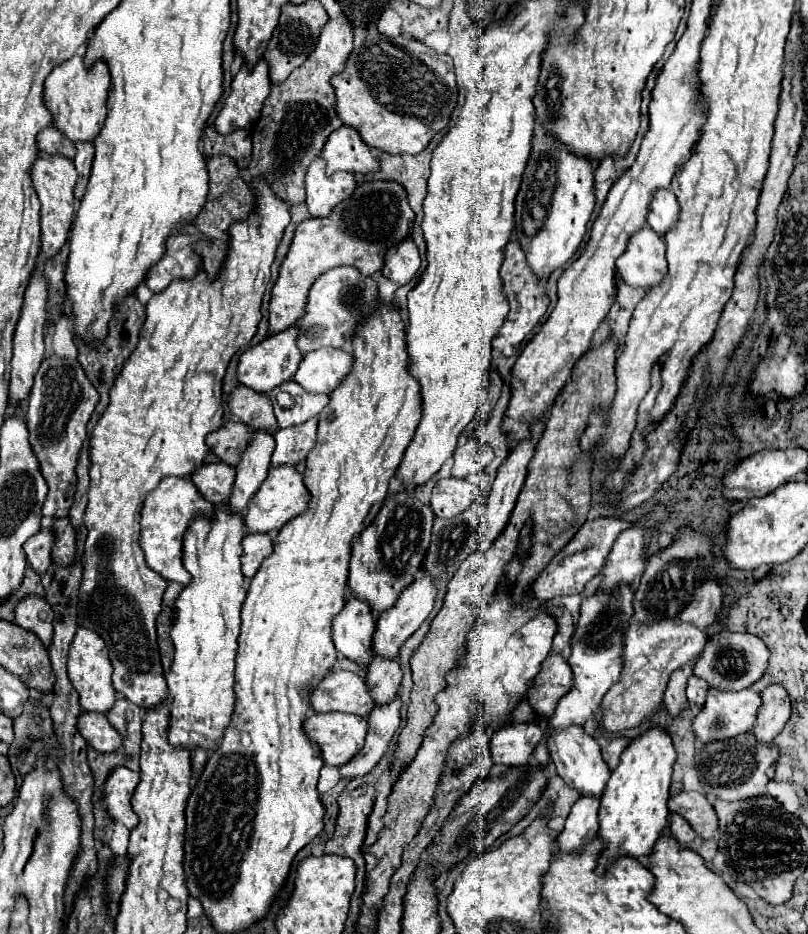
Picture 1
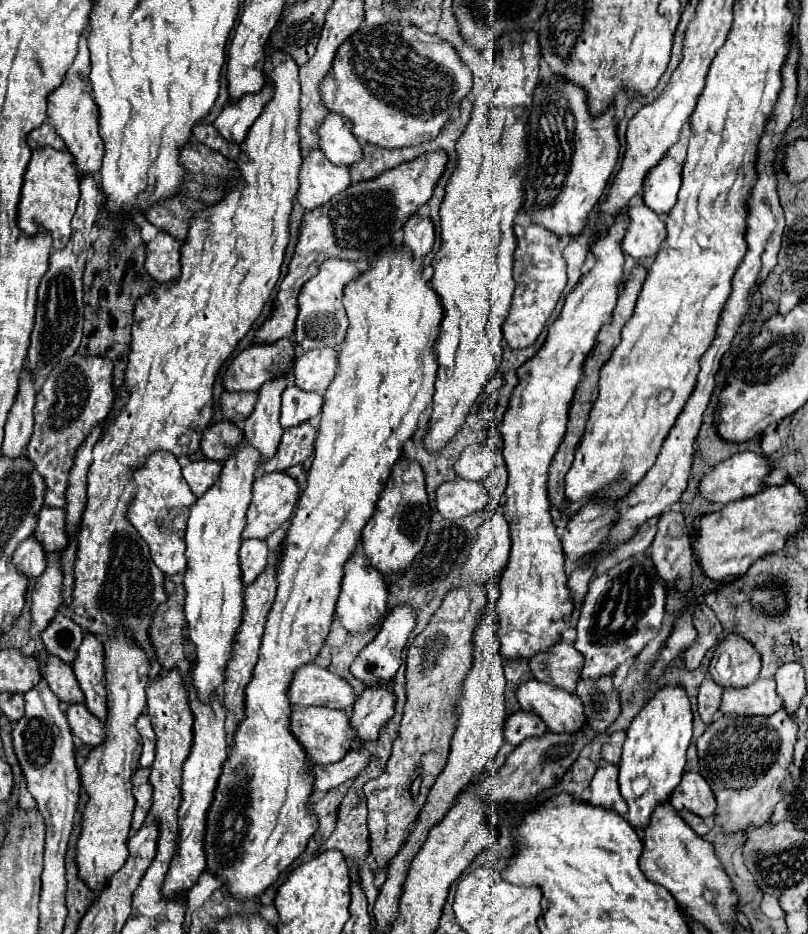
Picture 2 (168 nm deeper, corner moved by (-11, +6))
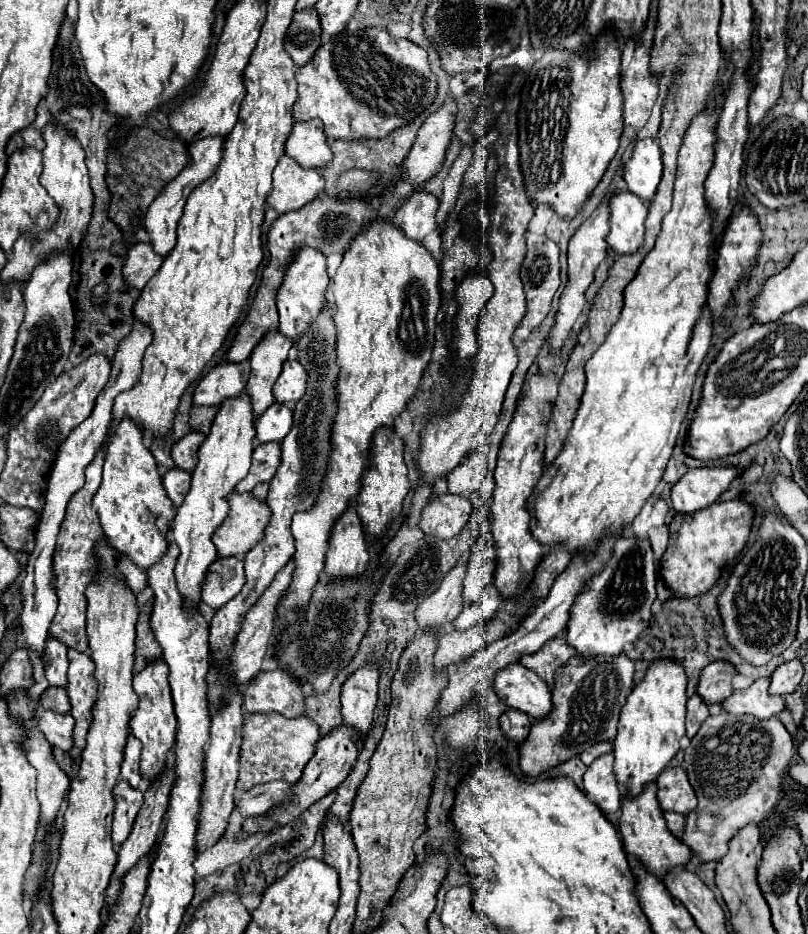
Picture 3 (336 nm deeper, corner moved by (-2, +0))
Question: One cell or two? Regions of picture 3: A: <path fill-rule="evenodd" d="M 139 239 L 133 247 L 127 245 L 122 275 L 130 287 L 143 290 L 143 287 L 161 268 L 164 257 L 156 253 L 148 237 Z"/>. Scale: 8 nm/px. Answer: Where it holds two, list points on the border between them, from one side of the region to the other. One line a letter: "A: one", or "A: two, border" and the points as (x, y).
A: one

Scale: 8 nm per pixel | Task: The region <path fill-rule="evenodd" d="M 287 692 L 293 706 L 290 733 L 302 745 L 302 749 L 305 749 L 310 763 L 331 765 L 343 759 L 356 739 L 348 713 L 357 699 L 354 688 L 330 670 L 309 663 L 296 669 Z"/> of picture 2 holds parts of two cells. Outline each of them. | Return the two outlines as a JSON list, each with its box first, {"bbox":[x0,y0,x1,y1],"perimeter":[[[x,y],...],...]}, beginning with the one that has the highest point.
[{"bbox":[287,663,357,712],"perimeter":[[[313,663],[296,669],[287,692],[290,704],[296,708],[328,707],[350,712],[357,699],[344,678]]]},{"bbox":[289,706,356,765],"perimeter":[[[293,706],[289,728],[297,743],[305,749],[308,760],[313,765],[331,765],[340,761],[351,750],[351,745],[356,739],[348,711],[328,707],[296,708]]]}]

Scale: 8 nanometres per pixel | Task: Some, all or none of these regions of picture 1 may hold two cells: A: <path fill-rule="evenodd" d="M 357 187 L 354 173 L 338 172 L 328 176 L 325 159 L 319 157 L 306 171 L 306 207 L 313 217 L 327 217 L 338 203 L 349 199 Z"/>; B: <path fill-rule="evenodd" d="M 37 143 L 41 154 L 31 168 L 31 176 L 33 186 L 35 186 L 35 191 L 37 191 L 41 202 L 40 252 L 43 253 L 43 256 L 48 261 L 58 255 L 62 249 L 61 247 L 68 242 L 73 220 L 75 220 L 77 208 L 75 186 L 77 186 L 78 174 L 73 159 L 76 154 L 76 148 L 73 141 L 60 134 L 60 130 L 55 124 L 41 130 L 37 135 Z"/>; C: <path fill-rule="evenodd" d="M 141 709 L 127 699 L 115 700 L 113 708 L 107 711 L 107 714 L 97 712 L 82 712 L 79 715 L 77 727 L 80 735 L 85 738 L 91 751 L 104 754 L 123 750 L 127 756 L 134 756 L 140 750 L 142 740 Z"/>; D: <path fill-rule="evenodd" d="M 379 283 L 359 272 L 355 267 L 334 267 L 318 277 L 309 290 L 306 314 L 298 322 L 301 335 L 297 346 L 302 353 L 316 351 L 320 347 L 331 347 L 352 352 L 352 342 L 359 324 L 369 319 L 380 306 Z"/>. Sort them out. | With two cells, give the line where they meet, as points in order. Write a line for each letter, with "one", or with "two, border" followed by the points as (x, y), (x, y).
A: one
B: two, border (41, 153), (62, 154), (72, 159)
C: two, border (106, 714), (106, 718), (123, 737), (122, 749)
D: one

